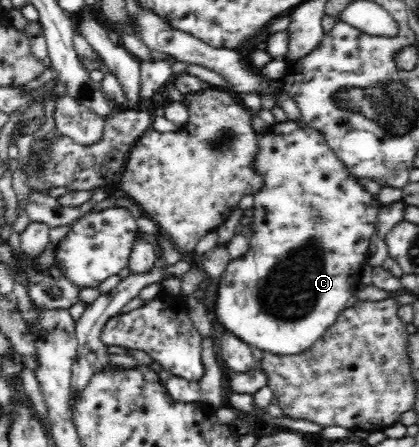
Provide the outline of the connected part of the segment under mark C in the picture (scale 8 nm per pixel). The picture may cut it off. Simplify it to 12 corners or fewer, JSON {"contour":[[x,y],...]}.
{"contour":[[303,120],[261,134],[250,248],[215,312],[308,351],[366,279],[381,208]]}

